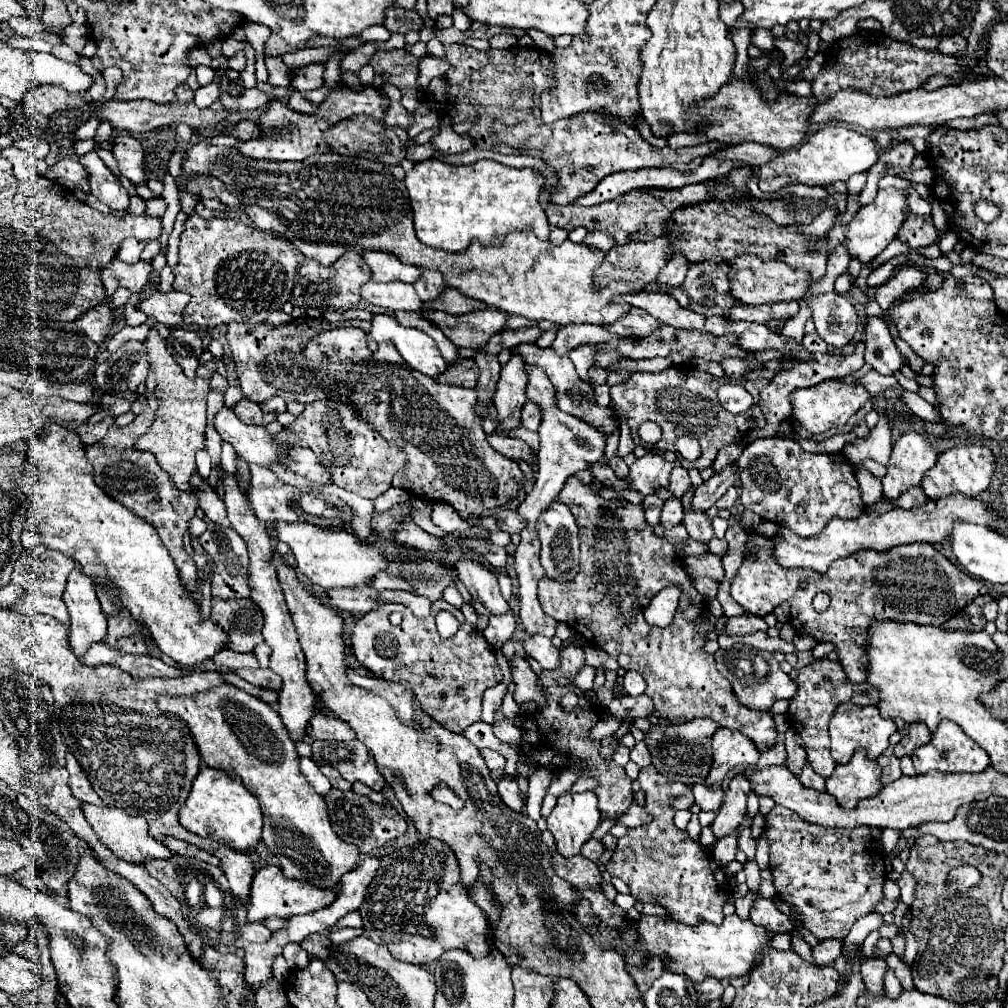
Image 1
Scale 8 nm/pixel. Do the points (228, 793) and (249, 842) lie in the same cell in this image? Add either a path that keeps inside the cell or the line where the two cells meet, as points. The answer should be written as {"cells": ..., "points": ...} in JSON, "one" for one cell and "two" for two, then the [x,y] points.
{"cells":"one","points":[[242,837]]}

